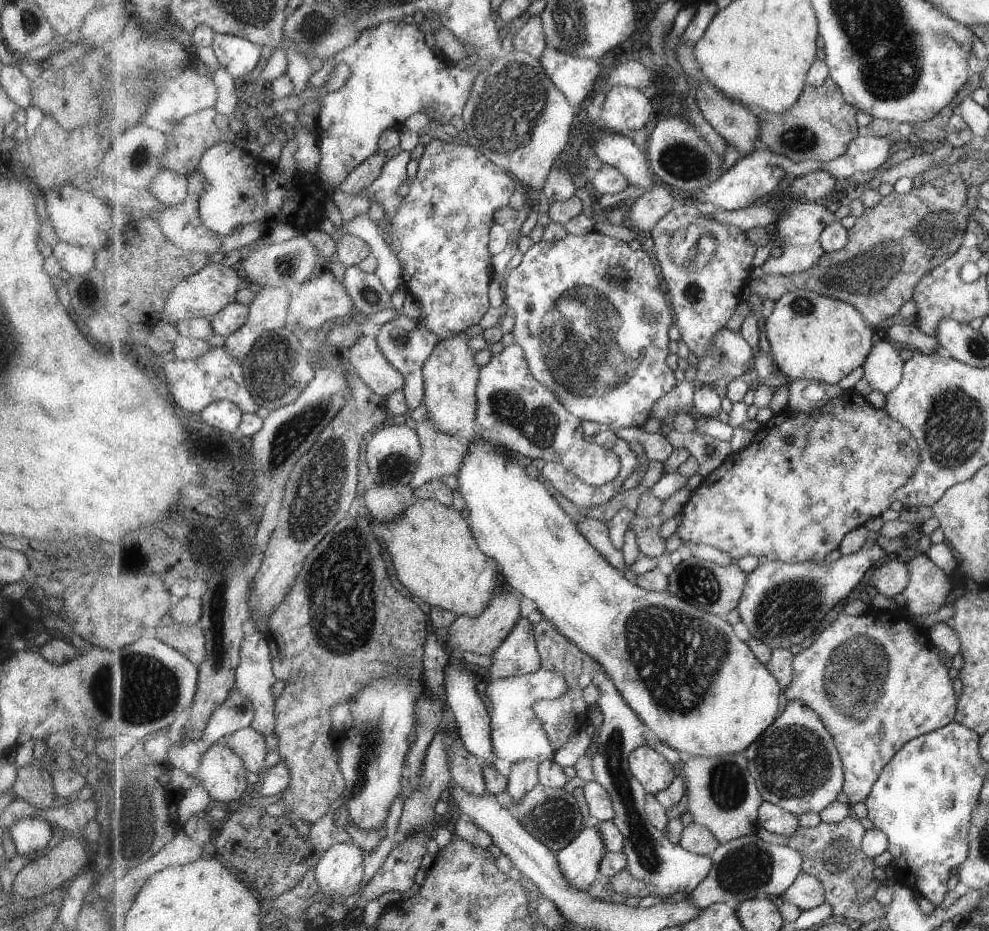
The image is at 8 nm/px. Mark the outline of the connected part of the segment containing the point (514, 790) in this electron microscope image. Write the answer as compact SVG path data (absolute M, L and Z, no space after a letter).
M524 760L511 766L507 792L513 798L513 803L517 801L519 804L540 783L539 765L536 760Z

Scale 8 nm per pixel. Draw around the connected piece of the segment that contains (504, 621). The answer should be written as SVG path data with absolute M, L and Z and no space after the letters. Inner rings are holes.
M511 588L497 592L491 599L490 605L480 617L461 615L450 627L449 635L441 640L445 649L456 646L460 650L475 652L478 655L492 655L503 644L504 640L513 632L521 618L522 596Z

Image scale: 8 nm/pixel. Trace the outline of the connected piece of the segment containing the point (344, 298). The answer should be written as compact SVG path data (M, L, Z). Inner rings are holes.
M325 270L316 279L301 284L290 300L290 319L293 322L320 329L327 320L341 318L356 309L344 283Z

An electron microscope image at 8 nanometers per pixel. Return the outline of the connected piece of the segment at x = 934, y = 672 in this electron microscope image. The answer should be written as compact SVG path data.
M873 608L861 616L841 614L828 628L823 631L817 631L813 638L813 644L809 648L795 655L793 663L794 679L783 694L785 694L789 701L802 700L806 705L809 705L809 708L818 712L825 726L832 733L833 738L836 740L837 748L840 749L840 755L844 764L844 775L846 778L844 793L848 797L849 804L854 805L857 802L864 802L872 791L877 779L880 778L881 771L888 766L891 759L908 742L924 734L939 730L955 720L960 696L957 696L957 692L953 688L953 678L949 676L949 668L945 666L945 662L941 658L941 652L930 642L925 629L921 625L917 626L913 623L907 614L901 614L896 611L874 610Z

